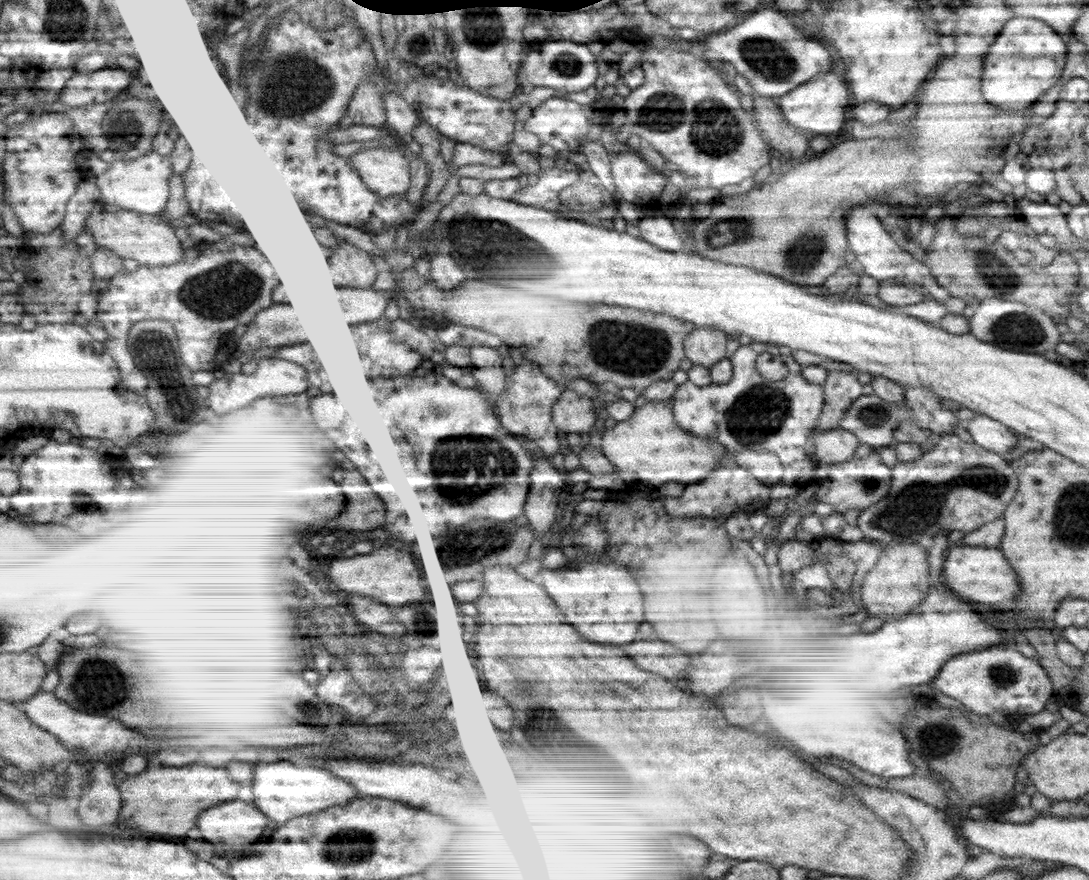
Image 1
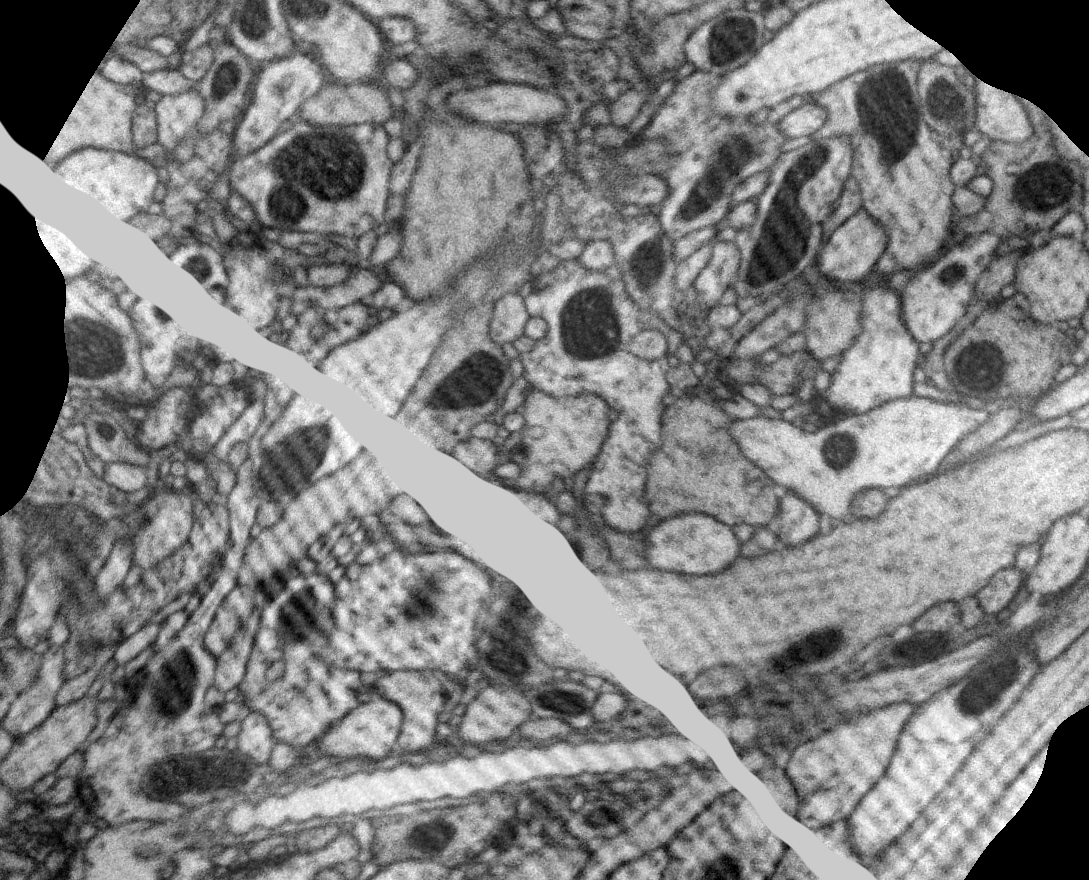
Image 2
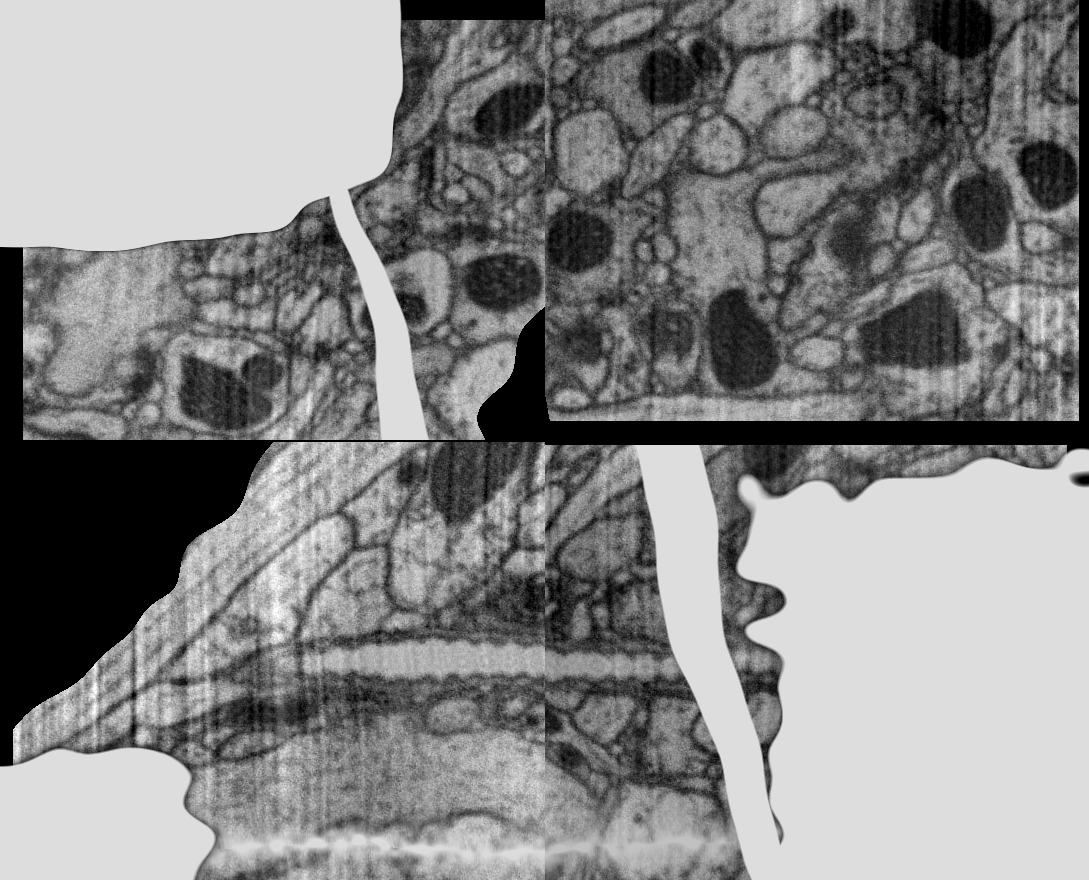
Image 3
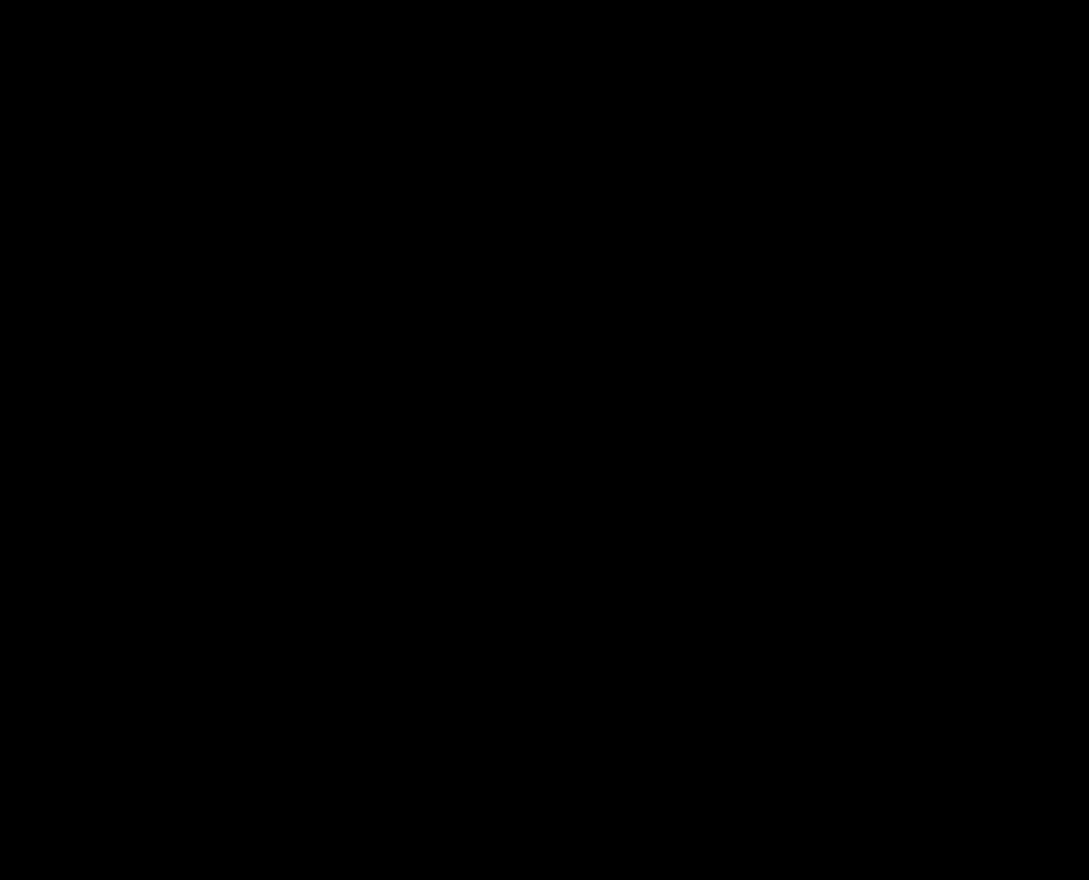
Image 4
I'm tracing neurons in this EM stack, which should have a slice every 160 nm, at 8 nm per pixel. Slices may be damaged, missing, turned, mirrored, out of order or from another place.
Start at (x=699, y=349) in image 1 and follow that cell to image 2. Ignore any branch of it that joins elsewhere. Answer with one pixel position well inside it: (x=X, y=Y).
(x=509, y=318)

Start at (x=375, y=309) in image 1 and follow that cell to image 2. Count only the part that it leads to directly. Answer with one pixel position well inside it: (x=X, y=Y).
(x=231, y=662)

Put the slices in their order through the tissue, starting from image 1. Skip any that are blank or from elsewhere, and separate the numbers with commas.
1, 2, 3

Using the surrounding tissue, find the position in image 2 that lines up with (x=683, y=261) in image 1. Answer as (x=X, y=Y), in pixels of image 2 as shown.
(x=428, y=292)

